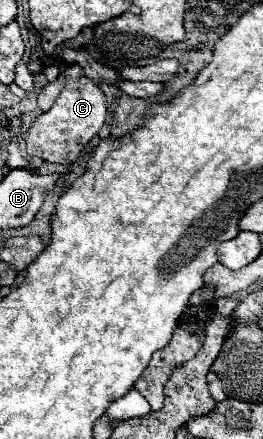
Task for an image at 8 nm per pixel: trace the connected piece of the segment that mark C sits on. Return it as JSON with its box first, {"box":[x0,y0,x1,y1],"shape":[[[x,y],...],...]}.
{"box":[26,65,106,163],"shape":[[[78,65],[64,71],[66,85],[54,105],[38,115],[26,133],[26,153],[36,155],[48,163],[74,163],[90,139],[102,129],[106,119],[106,99],[102,89],[90,81]]]}

